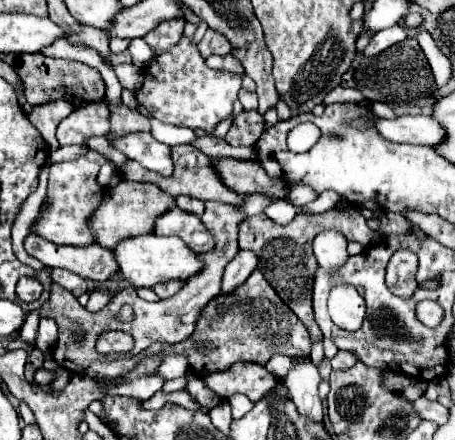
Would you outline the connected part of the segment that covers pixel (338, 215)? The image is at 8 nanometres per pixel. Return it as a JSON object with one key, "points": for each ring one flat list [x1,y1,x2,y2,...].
{"points":[[334,208,324,214,304,214,298,212,296,218,286,224,274,224,266,214,250,218,250,230,262,232,264,236,242,236,240,238,240,248,242,250,254,250,258,254,258,270,264,274,264,278,270,282,270,286,278,292,278,296,290,306,290,310,302,320,302,324,308,328,312,342,322,340,322,332,314,320,312,312,312,288,314,288,314,278,316,278,316,268,318,262,312,252,312,240,316,234,322,230,336,230,344,234,348,241,357,241,366,248,370,244,376,244,377,234,372,232,367,226,366,218,360,212,354,212,354,208]]}

